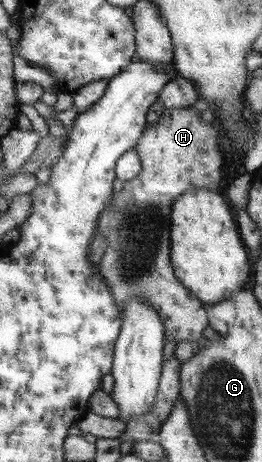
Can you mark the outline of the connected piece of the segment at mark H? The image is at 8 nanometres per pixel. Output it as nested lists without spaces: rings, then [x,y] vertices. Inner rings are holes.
[[[192,106],[167,109],[156,122],[146,125],[134,149],[140,160],[139,174],[122,181],[121,190],[111,194],[107,208],[97,218],[95,232],[107,242],[97,272],[110,286],[120,319],[124,303],[137,297],[158,312],[165,341],[197,341],[203,336],[207,316],[204,305],[175,279],[170,266],[171,203],[187,190],[219,189],[223,162],[219,132],[201,122]]]

